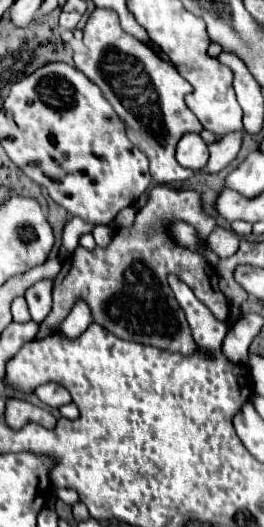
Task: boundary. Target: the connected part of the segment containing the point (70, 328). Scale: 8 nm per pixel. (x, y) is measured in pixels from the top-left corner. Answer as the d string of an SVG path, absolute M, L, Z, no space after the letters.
M79 301L75 303L75 307L71 309L71 313L65 317L65 321L57 327L55 333L67 337L67 339L77 339L87 327L91 325L91 313L89 313L89 307Z

